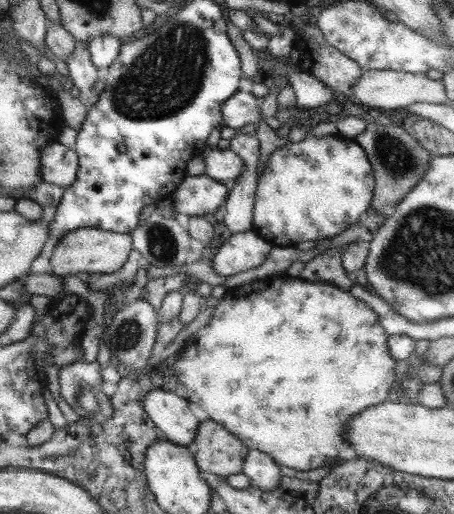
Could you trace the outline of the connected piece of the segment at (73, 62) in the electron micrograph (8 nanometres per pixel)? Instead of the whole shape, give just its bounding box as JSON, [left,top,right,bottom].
[65,42,96,98]

